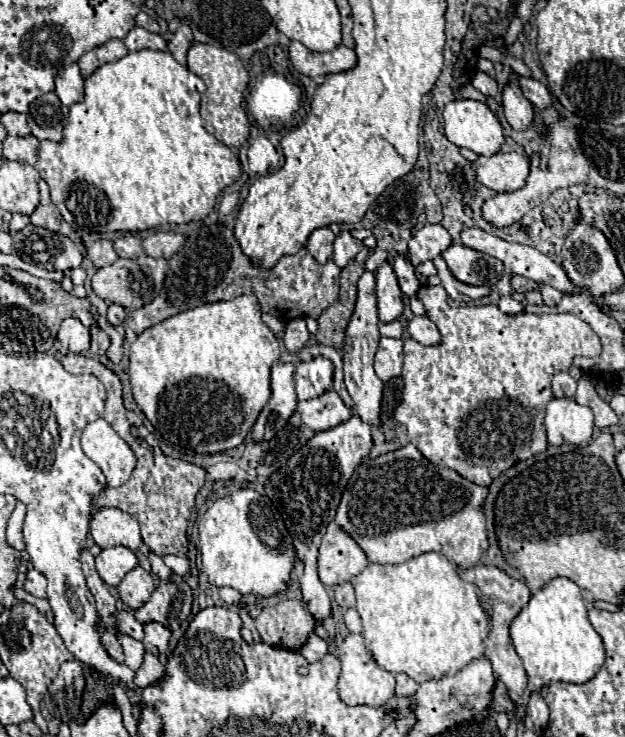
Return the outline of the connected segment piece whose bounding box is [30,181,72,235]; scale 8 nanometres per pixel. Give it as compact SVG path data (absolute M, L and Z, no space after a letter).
M40 181L40 195L42 195L42 201L40 205L36 207L36 211L32 213L32 225L38 225L38 227L44 227L48 231L54 231L54 233L62 233L62 235L70 235L70 227L68 223L62 219L58 207L52 203L50 199L50 191L48 191L48 185L46 181Z

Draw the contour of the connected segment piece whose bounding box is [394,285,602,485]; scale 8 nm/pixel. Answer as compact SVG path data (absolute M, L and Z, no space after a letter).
M422 285L418 299L424 303L428 317L438 325L442 343L436 347L424 347L414 339L404 341L404 391L394 419L408 427L410 443L418 445L416 449L428 461L454 469L476 485L490 485L514 463L546 451L544 407L554 397L550 381L554 373L568 371L576 355L600 355L600 339L588 323L570 313L504 315L498 305L450 307L442 285Z

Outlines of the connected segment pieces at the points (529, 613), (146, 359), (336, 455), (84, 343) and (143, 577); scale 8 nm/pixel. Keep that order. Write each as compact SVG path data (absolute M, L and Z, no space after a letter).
M566 577L552 579L544 589L532 595L530 603L512 621L510 637L528 673L528 685L522 695L524 705L532 691L556 681L586 683L604 665L604 645L588 621L586 601L580 595L580 587Z
M248 293L248 295L240 295L234 301L218 301L218 303L206 303L194 309L188 309L184 313L178 313L154 327L148 327L144 333L138 335L138 339L130 345L130 365L128 365L128 373L130 373L130 383L132 383L132 395L136 405L142 409L142 413L148 417L148 421L154 425L156 431L160 431L160 435L164 439L168 439L174 445L186 447L186 449L194 449L196 453L222 453L228 449L238 447L240 443L244 443L248 431L252 429L252 425L256 423L262 407L268 403L272 391L270 391L270 369L272 365L278 361L280 357L280 345L276 335L262 323L260 319L260 305L256 295Z
M352 415L346 423L316 433L298 453L294 453L288 459L288 463L278 473L270 477L266 485L266 495L282 513L282 519L292 535L298 559L304 561L304 575L300 577L300 585L308 611L314 615L316 621L326 621L332 615L328 591L320 583L316 573L318 547L328 523L336 515L336 507L340 503L342 491L350 475L360 465L360 459L364 459L370 453L370 449L372 449L372 425L364 423L358 415Z
M64 319L58 329L58 341L72 353L90 349L90 333L78 319Z
M136 567L130 573L126 573L126 577L122 579L122 583L118 585L120 599L130 609L142 607L150 599L150 595L152 595L154 589L156 589L156 583L154 583L152 573L144 571L142 567Z

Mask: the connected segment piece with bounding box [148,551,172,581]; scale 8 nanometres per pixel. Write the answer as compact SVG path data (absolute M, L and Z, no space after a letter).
M150 551L148 559L150 559L150 565L152 565L152 573L154 573L154 575L158 575L162 581L170 579L172 571L170 571L170 569L164 565L164 561L162 561L162 559L160 559L156 553L152 553L152 551Z

